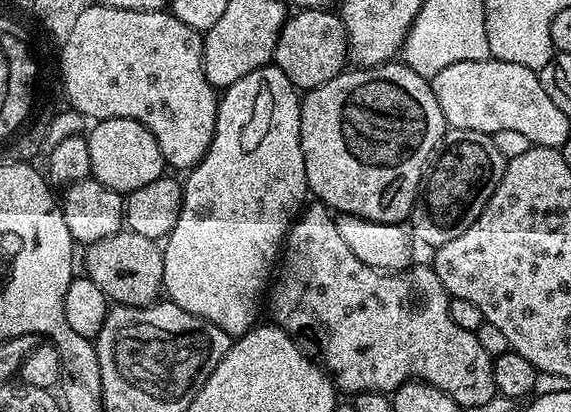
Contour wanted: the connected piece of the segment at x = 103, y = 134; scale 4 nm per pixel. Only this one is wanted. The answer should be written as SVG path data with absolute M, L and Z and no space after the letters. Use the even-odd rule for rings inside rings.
M103 118L95 121L94 126L88 130L86 143L88 144L88 157L92 160L91 175L108 188L112 188L123 196L130 194L136 188L144 188L144 184L152 184L152 180L163 177L164 163L160 144L136 120L127 118Z

